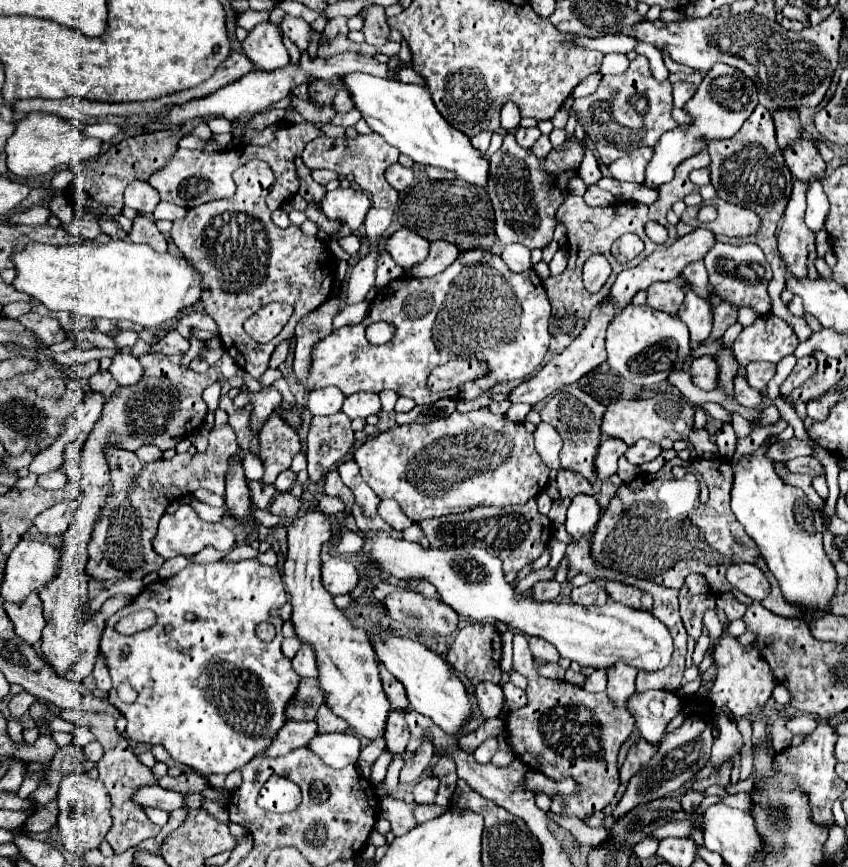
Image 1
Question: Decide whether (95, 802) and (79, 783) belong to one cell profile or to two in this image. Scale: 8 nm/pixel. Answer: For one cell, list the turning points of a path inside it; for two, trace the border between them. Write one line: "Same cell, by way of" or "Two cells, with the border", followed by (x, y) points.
Same cell, by way of (90, 791)

